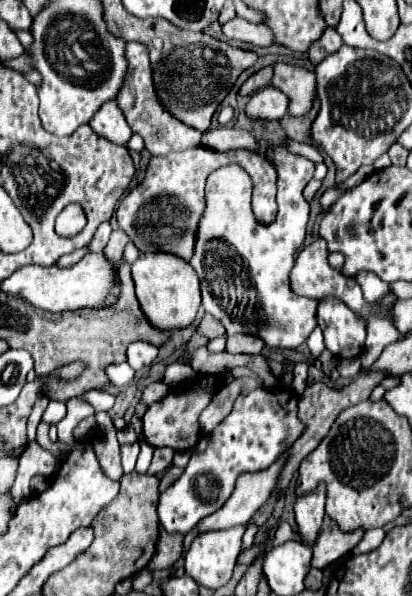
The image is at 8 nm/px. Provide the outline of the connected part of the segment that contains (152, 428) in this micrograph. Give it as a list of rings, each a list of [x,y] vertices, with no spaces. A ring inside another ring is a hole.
[[[169,393],[163,401],[153,403],[143,417],[143,435],[151,447],[171,447],[175,451],[187,451],[197,445],[201,437],[199,429],[199,415],[205,405],[211,401],[213,393],[191,393],[191,395],[173,395]]]

